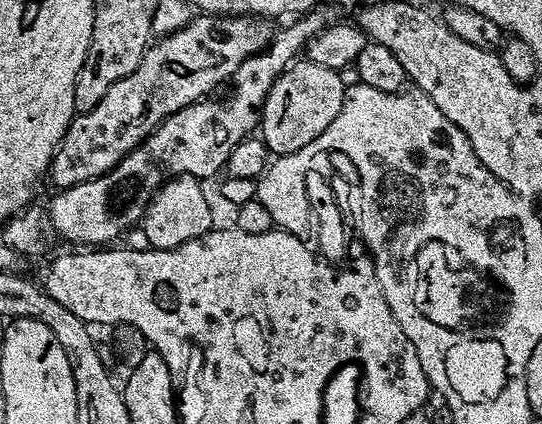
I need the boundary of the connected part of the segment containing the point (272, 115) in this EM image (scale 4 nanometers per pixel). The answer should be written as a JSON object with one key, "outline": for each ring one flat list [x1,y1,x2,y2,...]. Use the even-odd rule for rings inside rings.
{"outline":[[299,59,277,77,261,110,259,135,274,156,298,153,334,121,345,101,346,86,340,72]]}

